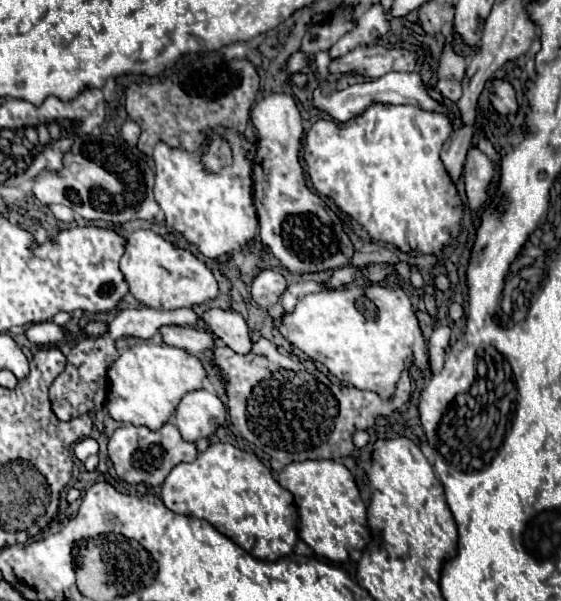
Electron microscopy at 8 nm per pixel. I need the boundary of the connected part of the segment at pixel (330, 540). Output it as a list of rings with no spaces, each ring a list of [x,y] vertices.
[[[307,460],[293,462],[285,466],[277,482],[293,494],[295,508],[299,514],[297,532],[299,538],[317,554],[331,562],[345,562],[349,558],[349,550],[361,550],[369,540],[365,504],[359,496],[357,484],[351,472],[335,460]]]

